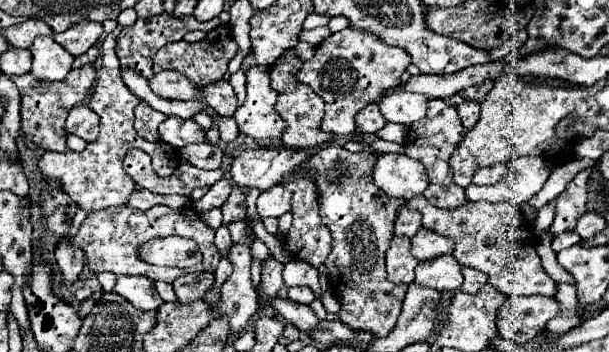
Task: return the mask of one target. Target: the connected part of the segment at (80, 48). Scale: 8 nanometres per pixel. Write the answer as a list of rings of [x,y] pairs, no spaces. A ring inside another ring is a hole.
[[[84,20],[84,22],[78,22],[60,34],[54,34],[54,40],[62,48],[66,48],[72,56],[78,56],[78,54],[88,52],[88,48],[92,48],[98,42],[100,34],[102,34],[102,24],[92,22],[92,20]]]

